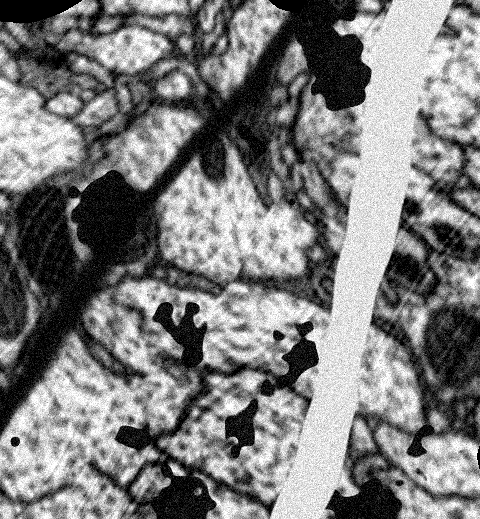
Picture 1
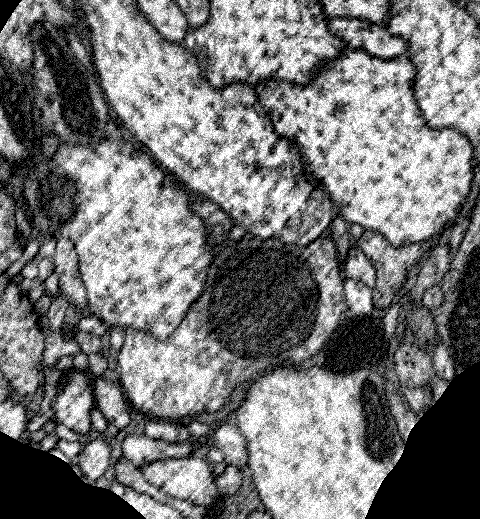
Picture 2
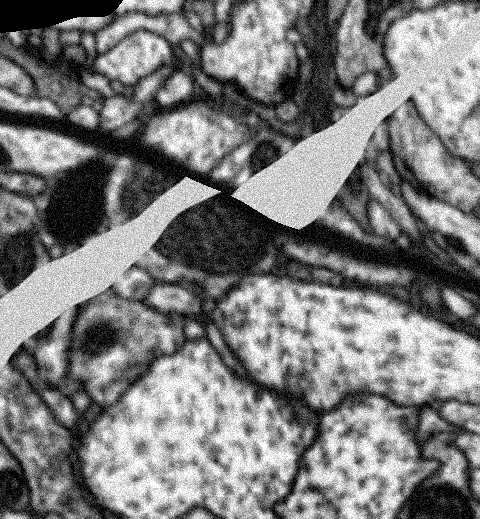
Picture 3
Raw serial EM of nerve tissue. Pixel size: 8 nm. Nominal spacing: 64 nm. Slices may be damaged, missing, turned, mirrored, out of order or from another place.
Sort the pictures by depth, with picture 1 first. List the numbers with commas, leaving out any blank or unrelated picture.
1, 3, 2

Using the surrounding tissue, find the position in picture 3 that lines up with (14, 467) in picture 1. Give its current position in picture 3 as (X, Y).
(139, 497)

